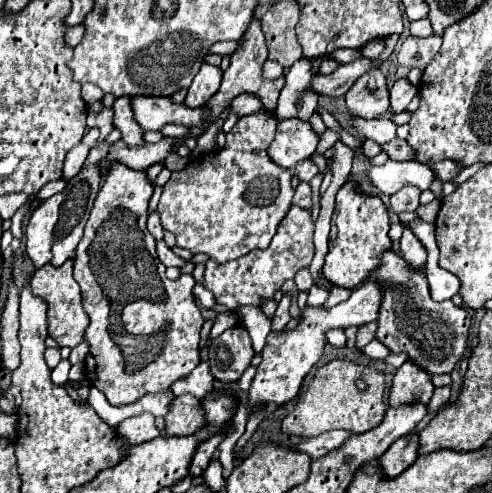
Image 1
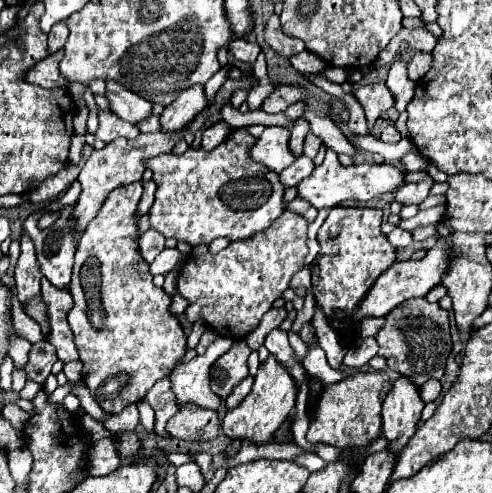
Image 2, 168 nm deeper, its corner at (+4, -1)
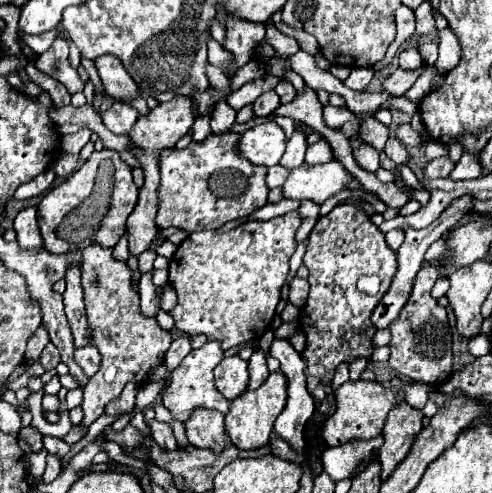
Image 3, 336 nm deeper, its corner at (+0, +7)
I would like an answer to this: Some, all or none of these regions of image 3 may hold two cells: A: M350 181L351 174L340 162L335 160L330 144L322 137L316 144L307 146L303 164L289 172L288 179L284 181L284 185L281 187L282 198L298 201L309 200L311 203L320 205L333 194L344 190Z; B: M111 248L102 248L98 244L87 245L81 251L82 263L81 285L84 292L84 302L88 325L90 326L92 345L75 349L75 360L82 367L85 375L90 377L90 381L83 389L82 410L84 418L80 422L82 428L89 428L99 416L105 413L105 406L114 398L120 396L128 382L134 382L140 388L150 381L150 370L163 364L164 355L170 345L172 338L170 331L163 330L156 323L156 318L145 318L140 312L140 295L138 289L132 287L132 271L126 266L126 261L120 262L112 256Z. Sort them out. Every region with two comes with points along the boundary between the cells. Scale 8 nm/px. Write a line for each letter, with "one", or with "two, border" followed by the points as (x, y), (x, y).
A: two, border (334, 160), (332, 159), (320, 164), (310, 164), (304, 161)
B: two, border (92, 345), (98, 349), (101, 361), (95, 373), (90, 377)

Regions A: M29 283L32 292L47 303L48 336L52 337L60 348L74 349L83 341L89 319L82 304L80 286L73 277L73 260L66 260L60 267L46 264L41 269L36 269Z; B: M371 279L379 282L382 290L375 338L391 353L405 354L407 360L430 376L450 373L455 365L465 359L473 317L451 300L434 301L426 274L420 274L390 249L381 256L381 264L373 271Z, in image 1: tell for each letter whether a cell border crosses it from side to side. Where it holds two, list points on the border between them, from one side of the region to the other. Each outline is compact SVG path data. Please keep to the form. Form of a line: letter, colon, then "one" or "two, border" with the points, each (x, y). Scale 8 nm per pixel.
A: one
B: one

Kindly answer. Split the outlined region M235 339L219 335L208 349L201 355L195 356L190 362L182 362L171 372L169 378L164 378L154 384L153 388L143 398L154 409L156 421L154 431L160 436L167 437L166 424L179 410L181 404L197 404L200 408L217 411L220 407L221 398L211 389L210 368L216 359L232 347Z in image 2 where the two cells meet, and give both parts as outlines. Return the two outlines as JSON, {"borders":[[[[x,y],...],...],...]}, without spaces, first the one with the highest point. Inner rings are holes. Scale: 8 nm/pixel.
{"borders":[[[[219,335],[208,349],[190,362],[176,366],[169,377],[178,405],[197,404],[200,408],[217,411],[221,398],[211,389],[210,368],[216,359],[232,347],[235,339]]],[[[164,378],[156,382],[143,399],[150,404],[156,413],[155,433],[167,437],[166,424],[169,418],[172,418],[179,410],[176,395],[172,392],[170,379]]]]}

